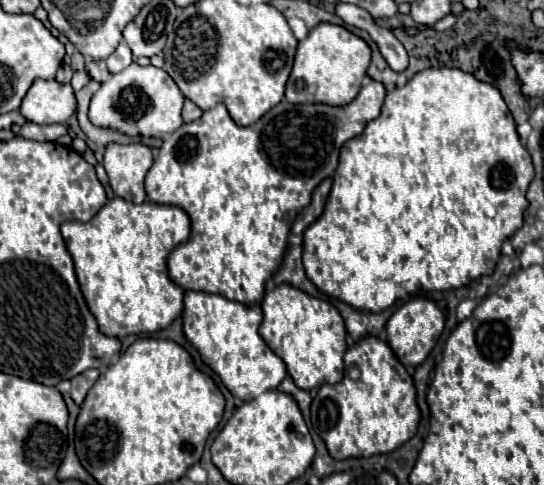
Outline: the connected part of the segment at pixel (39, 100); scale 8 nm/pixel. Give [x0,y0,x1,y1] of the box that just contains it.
[19,80,77,124]

